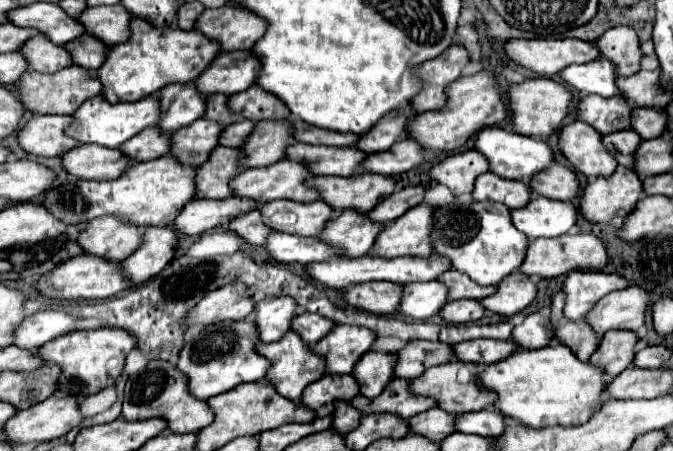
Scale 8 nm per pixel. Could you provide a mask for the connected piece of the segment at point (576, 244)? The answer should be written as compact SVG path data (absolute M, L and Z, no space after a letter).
M563 234L561 238L537 238L529 242L525 252L525 262L521 264L521 272L527 276L539 278L555 278L563 276L571 270L601 270L607 264L605 244L593 234Z

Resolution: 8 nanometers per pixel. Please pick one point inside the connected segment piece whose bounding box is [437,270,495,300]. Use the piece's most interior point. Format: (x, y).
(460, 286)

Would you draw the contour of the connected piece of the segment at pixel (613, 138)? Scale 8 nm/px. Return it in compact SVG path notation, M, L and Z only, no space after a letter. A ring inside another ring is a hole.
M621 130L617 134L603 136L605 146L609 146L609 152L617 158L621 166L633 166L635 158L633 152L641 142L641 136L635 130Z

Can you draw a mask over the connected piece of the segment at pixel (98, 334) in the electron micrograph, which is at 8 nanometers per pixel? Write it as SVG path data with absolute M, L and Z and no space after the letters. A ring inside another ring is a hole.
M95 328L95 330L75 330L73 334L63 334L53 342L37 348L37 354L45 358L45 364L55 364L61 368L61 378L57 380L57 390L85 398L113 386L119 378L125 356L137 346L137 340L119 328Z

